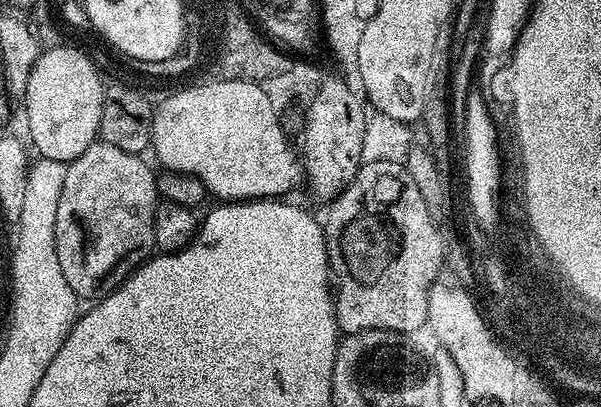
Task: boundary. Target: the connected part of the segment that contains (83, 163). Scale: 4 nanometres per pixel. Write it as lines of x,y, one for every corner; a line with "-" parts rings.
98,139
93,142
91,147
87,147
87,151
83,151
83,155
79,155
74,161
67,164
67,179
63,179
63,187
59,195
59,211
55,211
55,251
59,255
59,267
63,267
63,276
66,277
67,283
71,283
71,291
75,291
78,298
93,297
89,299
97,299
102,296
103,291
116,289
142,261
154,252
153,228
155,227
155,211
159,196
155,173
149,170
145,159
144,156
135,153
119,151
119,147
111,147
111,143

